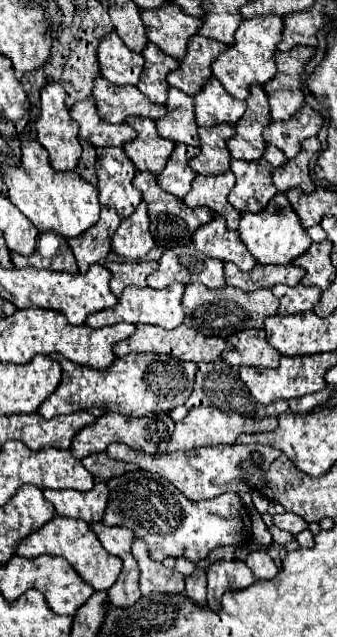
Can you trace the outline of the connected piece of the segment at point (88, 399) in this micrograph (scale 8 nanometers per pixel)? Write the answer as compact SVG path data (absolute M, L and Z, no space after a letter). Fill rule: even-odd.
M53 354L51 358L61 364L63 378L59 388L37 410L47 420L77 410L89 410L91 406L125 416L163 414L185 404L195 384L195 362L183 362L179 358L167 358L161 354L127 354L123 358L115 358L105 370L75 364L61 354Z

